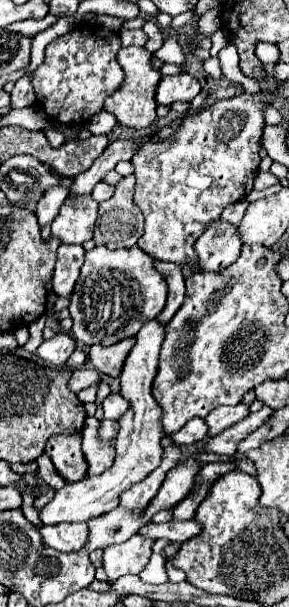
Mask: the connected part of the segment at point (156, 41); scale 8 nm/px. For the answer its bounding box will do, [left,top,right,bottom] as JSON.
[143,21,165,53]

